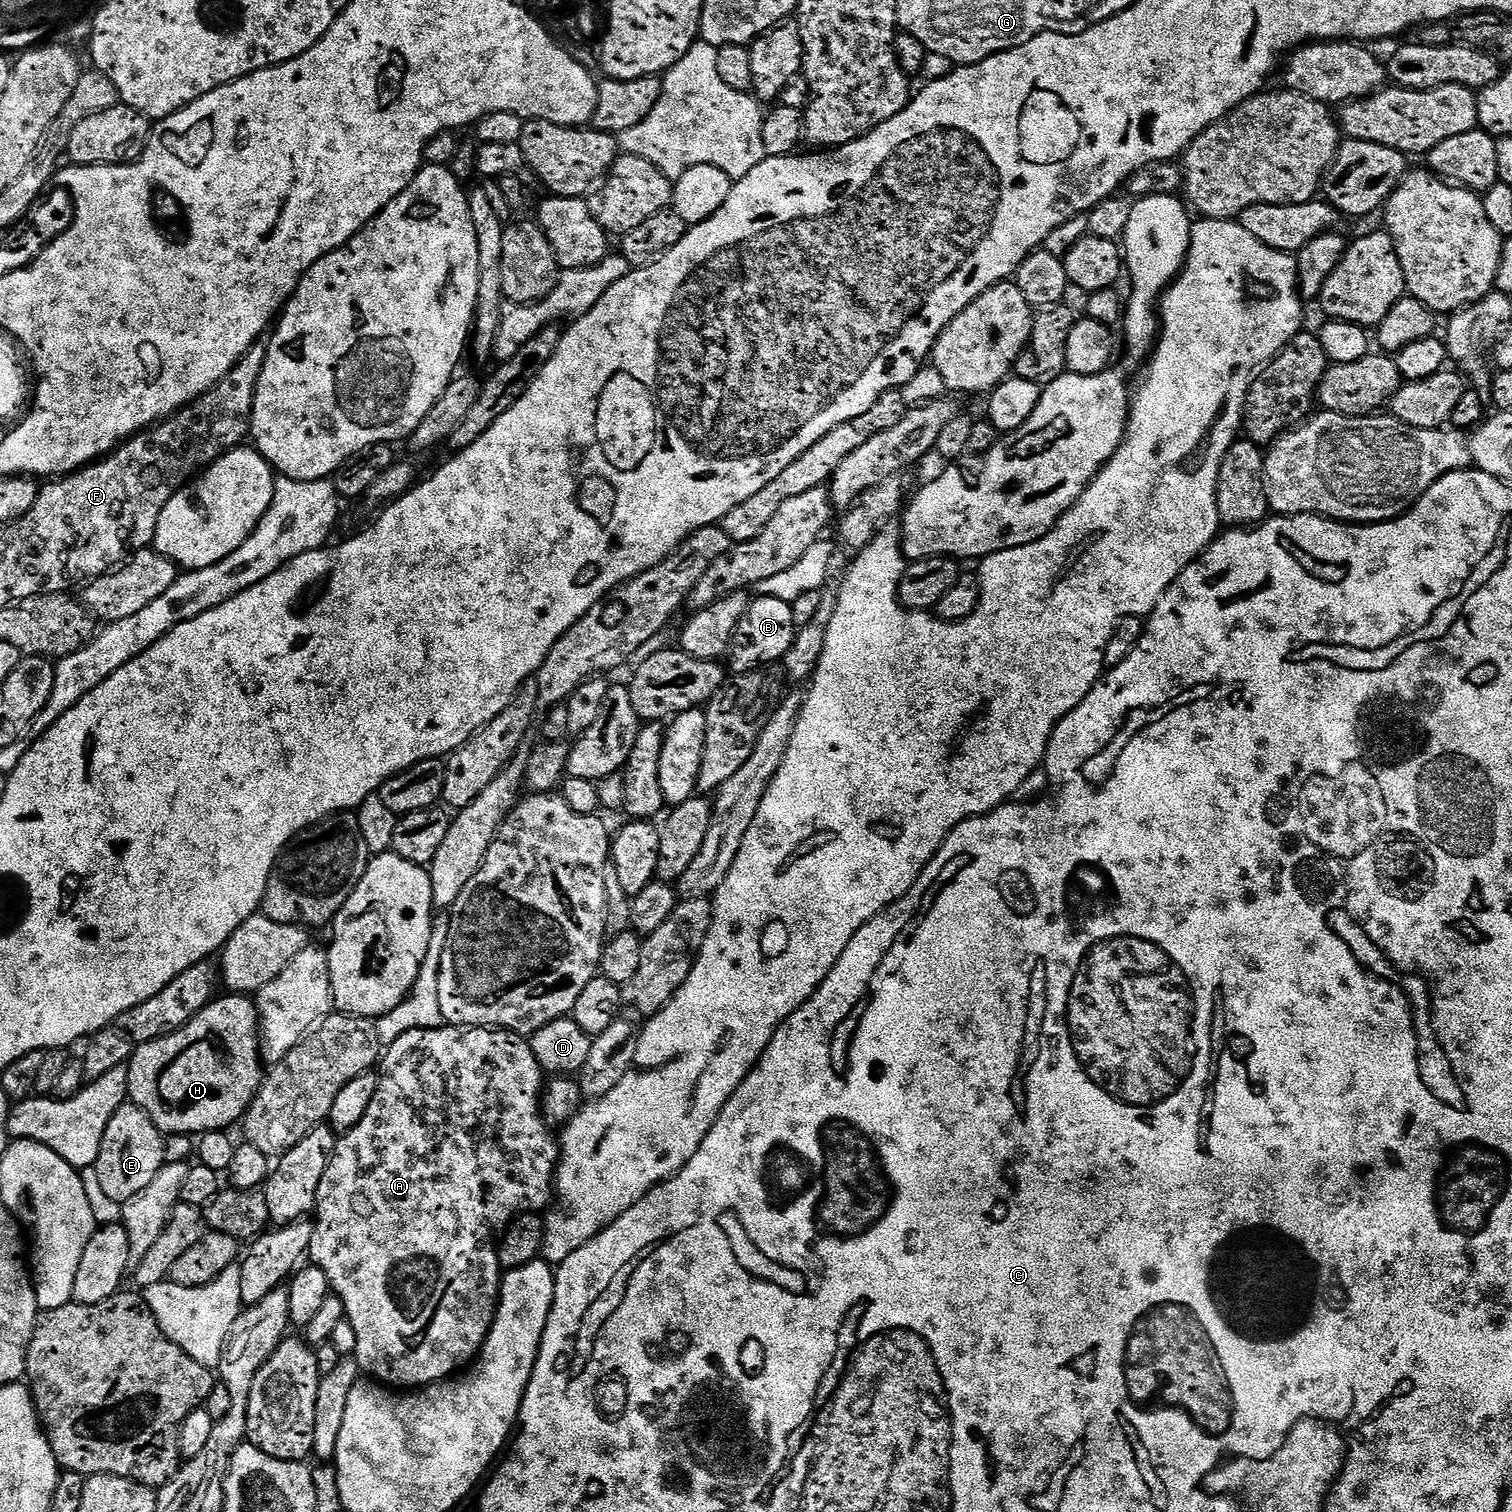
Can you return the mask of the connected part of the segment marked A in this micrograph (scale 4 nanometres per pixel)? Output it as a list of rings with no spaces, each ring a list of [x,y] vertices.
[[[445,1026],[443,1028],[423,1028],[422,1030],[410,1030],[402,1034],[393,1044],[387,1045],[386,1051],[382,1056],[382,1068],[384,1072],[380,1076],[380,1085],[374,1094],[374,1102],[370,1102],[370,1110],[350,1131],[343,1133],[337,1139],[336,1149],[332,1155],[330,1166],[326,1174],[322,1174],[322,1186],[318,1186],[318,1198],[316,1199],[316,1210],[314,1213],[314,1238],[310,1242],[307,1255],[311,1263],[317,1268],[323,1269],[328,1275],[328,1281],[332,1283],[332,1292],[340,1296],[344,1302],[344,1311],[348,1323],[354,1326],[356,1331],[356,1350],[355,1359],[359,1360],[360,1367],[369,1377],[383,1382],[388,1386],[399,1386],[404,1390],[419,1390],[429,1384],[438,1384],[442,1380],[449,1379],[461,1370],[467,1369],[480,1355],[480,1349],[488,1340],[488,1332],[492,1329],[493,1322],[496,1321],[496,1309],[500,1306],[500,1284],[502,1281],[502,1265],[500,1262],[500,1249],[498,1241],[508,1225],[521,1214],[540,1214],[545,1210],[544,1207],[554,1200],[554,1185],[556,1183],[556,1173],[562,1155],[561,1145],[552,1137],[552,1132],[548,1129],[548,1124],[544,1121],[542,1111],[542,1089],[546,1084],[546,1076],[540,1067],[538,1058],[534,1054],[531,1043],[523,1035],[507,1031],[503,1028],[469,1028],[467,1026]]]

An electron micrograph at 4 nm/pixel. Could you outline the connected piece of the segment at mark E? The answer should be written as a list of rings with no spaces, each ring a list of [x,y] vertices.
[[[125,1102],[110,1118],[106,1134],[102,1134],[102,1150],[94,1165],[94,1173],[100,1179],[100,1188],[112,1200],[126,1202],[137,1196],[161,1170],[166,1163],[164,1159],[165,1133],[144,1113],[138,1105]]]

